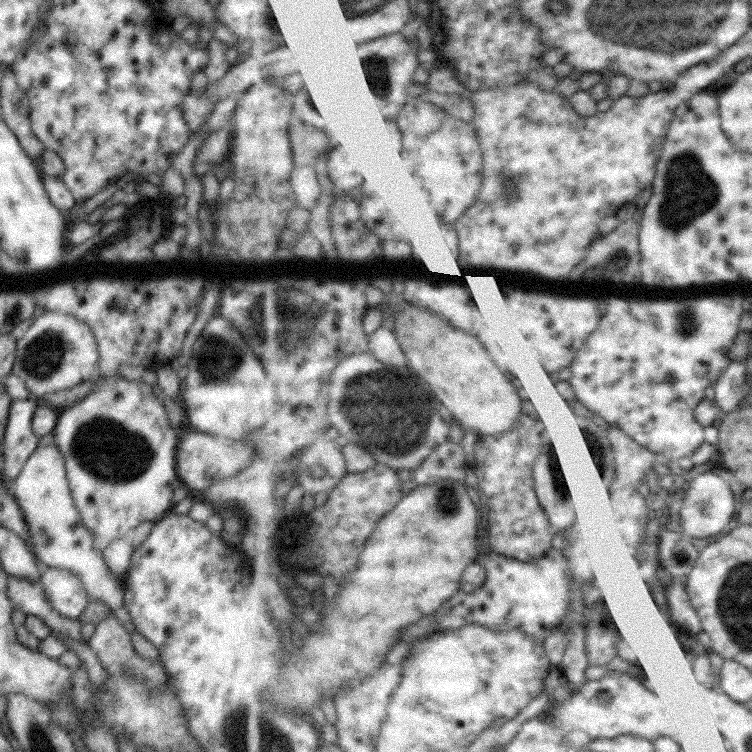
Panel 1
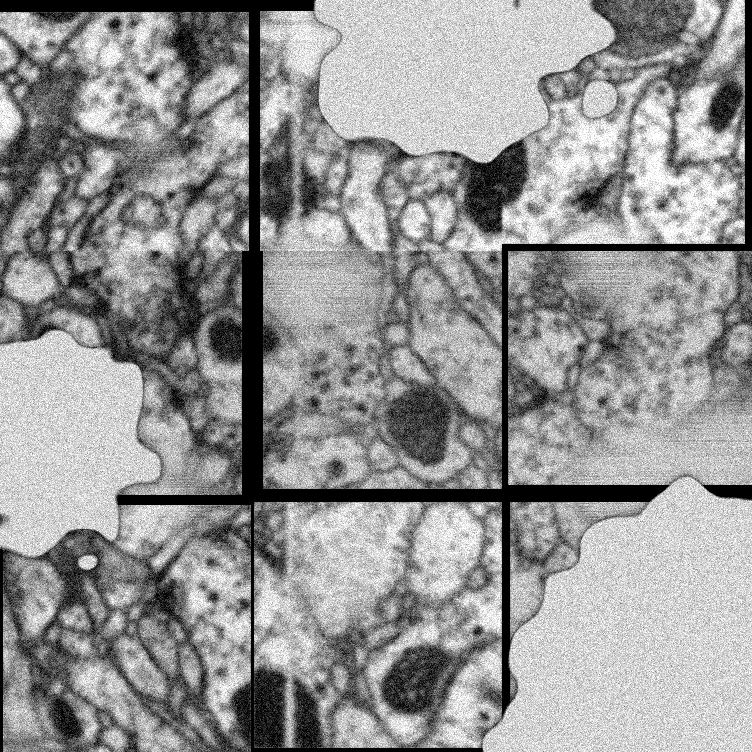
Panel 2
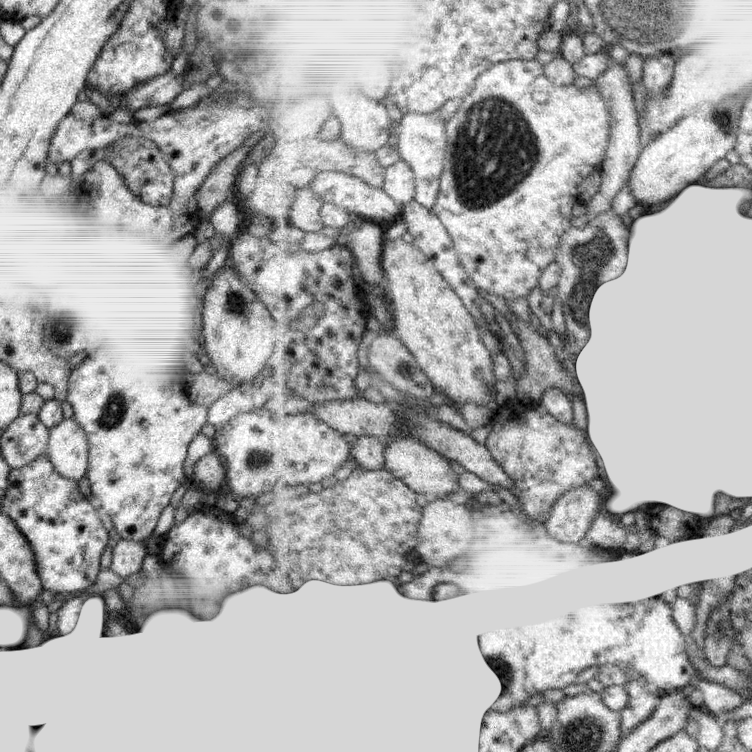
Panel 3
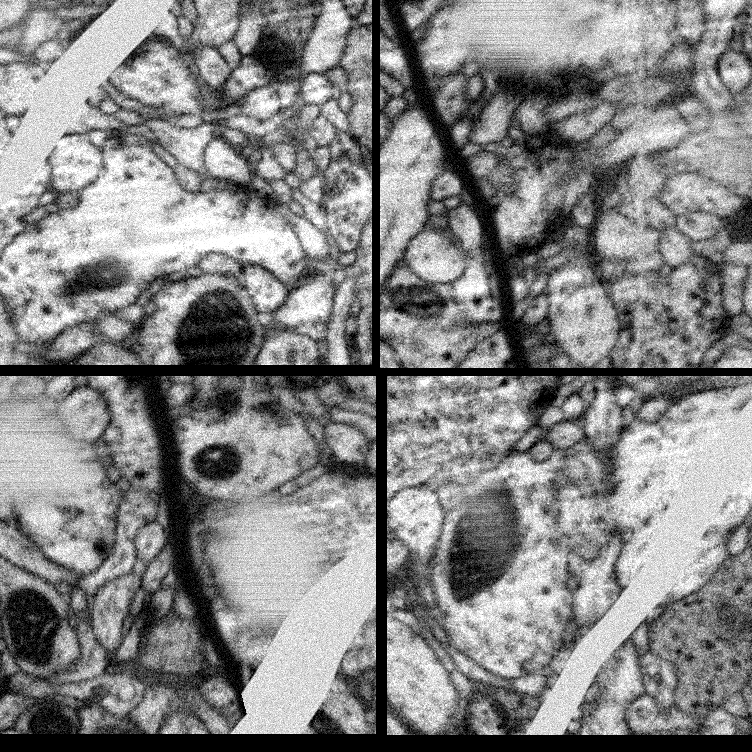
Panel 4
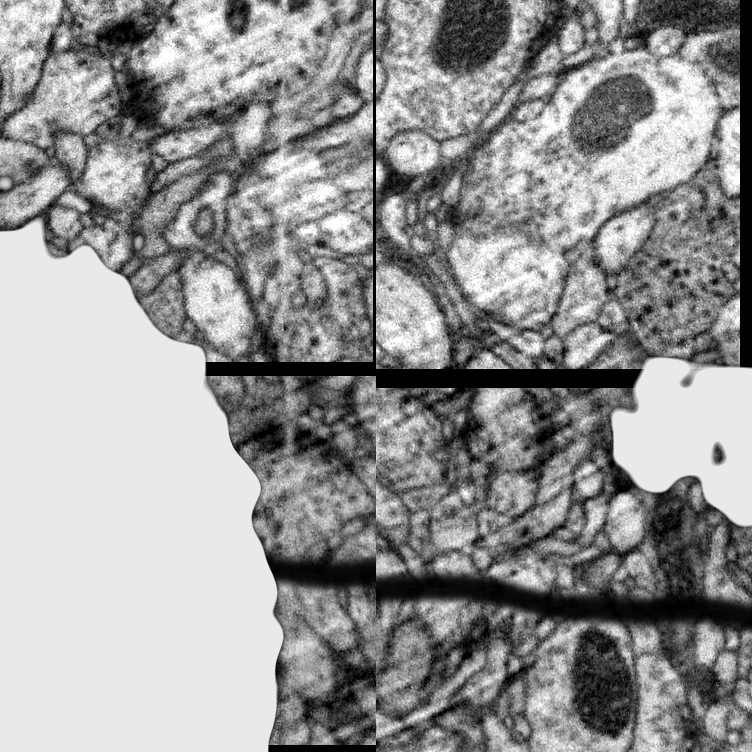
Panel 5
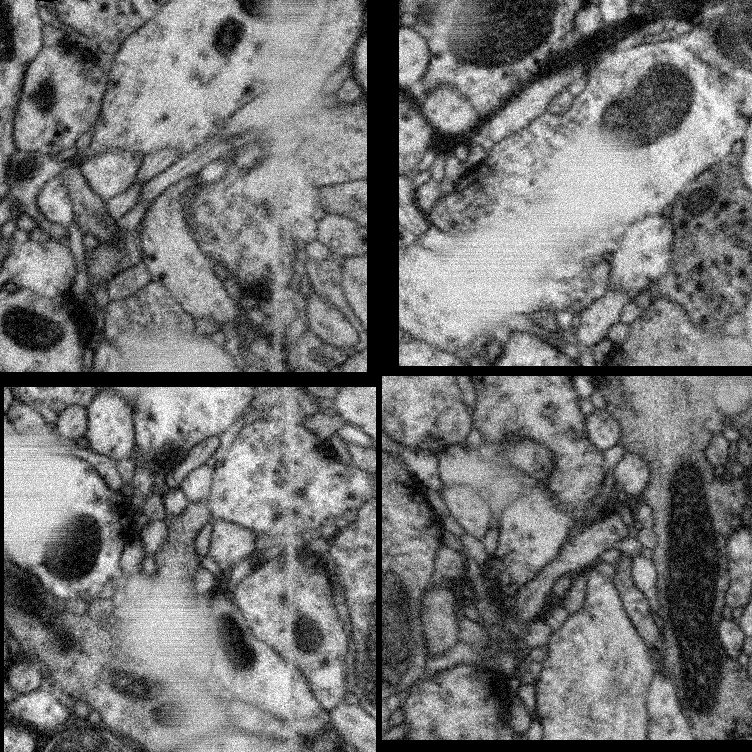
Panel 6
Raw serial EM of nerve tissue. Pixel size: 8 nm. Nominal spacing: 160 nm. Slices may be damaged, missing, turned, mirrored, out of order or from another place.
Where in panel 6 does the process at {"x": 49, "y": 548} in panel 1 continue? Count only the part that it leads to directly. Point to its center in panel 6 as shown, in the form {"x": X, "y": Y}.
{"x": 109, "y": 417}

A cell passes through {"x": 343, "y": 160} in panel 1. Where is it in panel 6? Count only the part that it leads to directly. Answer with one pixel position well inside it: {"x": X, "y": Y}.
{"x": 409, "y": 54}

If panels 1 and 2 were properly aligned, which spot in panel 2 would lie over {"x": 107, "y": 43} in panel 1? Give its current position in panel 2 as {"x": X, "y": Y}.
{"x": 128, "y": 24}

